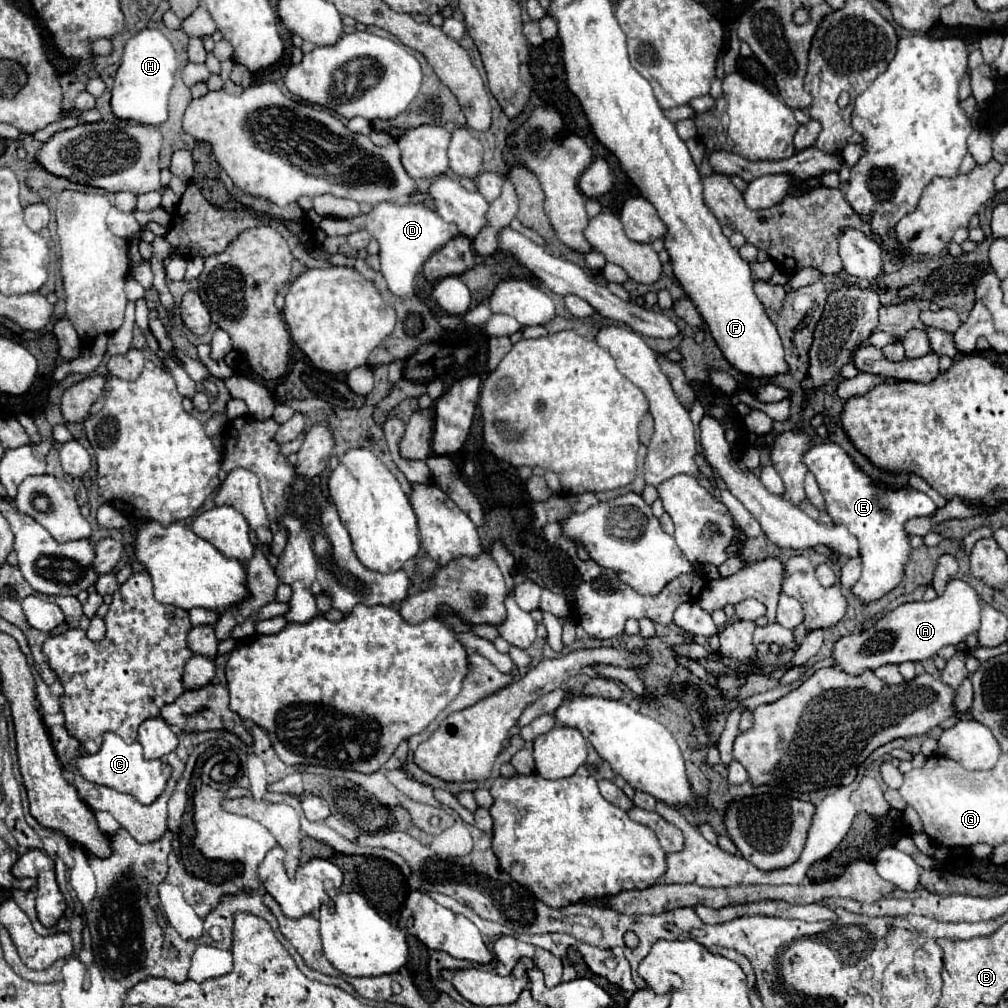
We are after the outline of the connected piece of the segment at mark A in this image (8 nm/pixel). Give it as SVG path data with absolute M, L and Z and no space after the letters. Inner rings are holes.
M949 580L941 596L931 602L909 602L897 606L885 614L873 628L863 630L855 636L843 636L833 648L833 658L839 668L849 674L861 674L863 670L875 670L883 664L901 664L907 660L927 660L937 654L939 648L953 644L957 646L969 634L979 630L981 596L963 580Z

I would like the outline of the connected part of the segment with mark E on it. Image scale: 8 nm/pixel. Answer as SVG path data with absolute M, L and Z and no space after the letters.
M839 444L813 446L805 456L807 468L817 478L821 494L827 502L827 512L835 524L843 524L851 534L857 536L861 548L863 572L859 582L851 588L861 604L871 604L899 586L905 576L905 564L911 554L911 540L905 532L905 522L917 516L929 516L937 510L933 500L911 486L907 488L885 488L875 484Z

